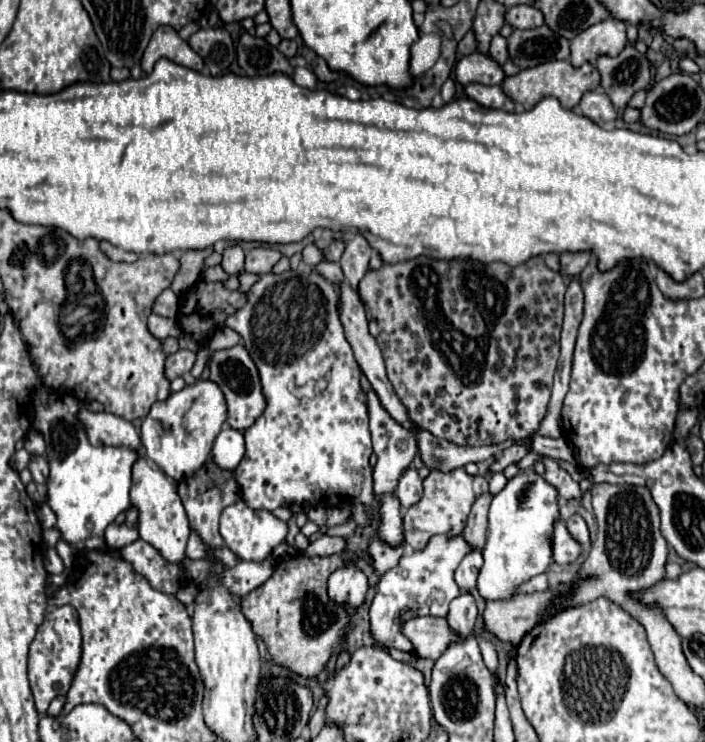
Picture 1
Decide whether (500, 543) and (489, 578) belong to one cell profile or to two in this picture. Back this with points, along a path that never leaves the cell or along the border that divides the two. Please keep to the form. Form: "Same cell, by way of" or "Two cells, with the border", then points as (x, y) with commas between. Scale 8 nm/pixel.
Same cell, by way of (491, 559)

